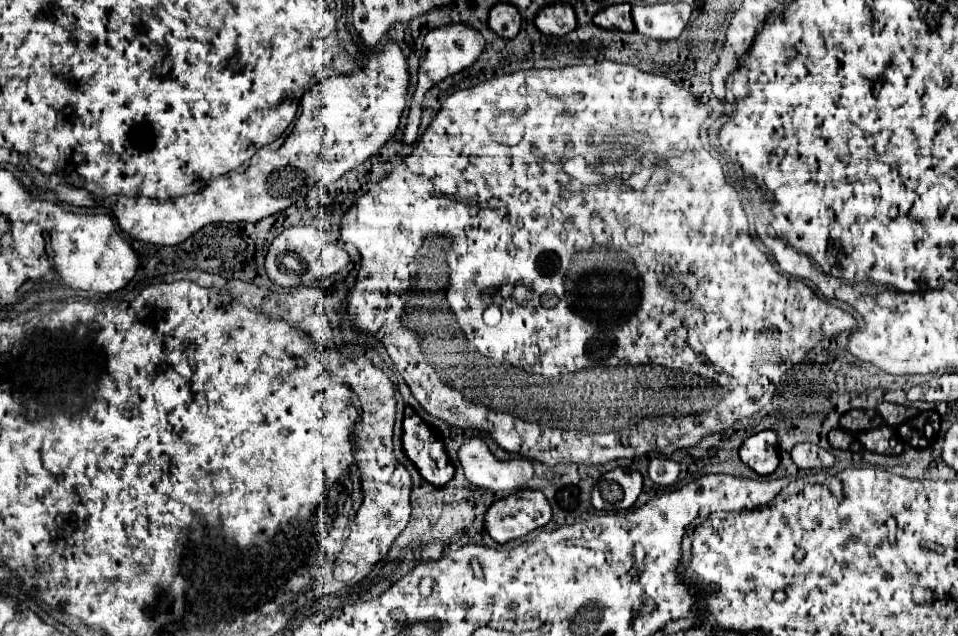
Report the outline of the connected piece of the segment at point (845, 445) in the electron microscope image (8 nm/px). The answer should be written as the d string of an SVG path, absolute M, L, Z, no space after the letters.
M841 429L831 431L827 439L833 449L848 450L853 442L852 436Z

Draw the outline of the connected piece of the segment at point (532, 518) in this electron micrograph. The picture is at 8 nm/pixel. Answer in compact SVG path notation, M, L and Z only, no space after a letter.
M519 488L513 494L495 500L489 510L485 512L485 520L483 520L483 530L499 544L505 544L513 538L525 536L527 532L545 526L547 522L551 522L553 512L551 512L551 504L547 502L545 494L541 490L531 490L531 488Z

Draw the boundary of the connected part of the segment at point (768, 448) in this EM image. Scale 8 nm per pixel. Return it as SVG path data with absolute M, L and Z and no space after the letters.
M765 430L747 438L739 448L739 456L751 470L755 470L761 476L775 472L779 464L779 448L775 432Z

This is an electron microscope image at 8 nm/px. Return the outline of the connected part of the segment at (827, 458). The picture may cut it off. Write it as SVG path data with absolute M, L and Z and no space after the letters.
M803 442L803 444L797 444L793 450L791 450L791 458L795 462L797 468L801 470L809 470L809 468L825 468L825 462L829 464L829 468L835 464L835 458L825 452L821 446L817 444L809 444L809 442Z

